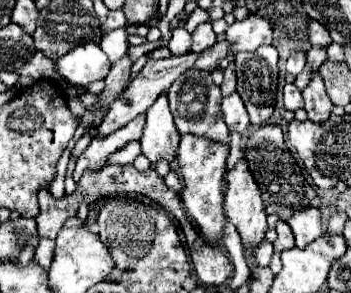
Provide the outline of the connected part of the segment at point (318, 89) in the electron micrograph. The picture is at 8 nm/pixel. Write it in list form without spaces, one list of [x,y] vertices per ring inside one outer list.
[[[319,71],[311,73],[311,83],[303,89],[303,99],[305,99],[305,111],[307,117],[315,123],[323,123],[329,117],[329,111],[333,103],[329,101],[325,93],[325,83],[321,81]]]

